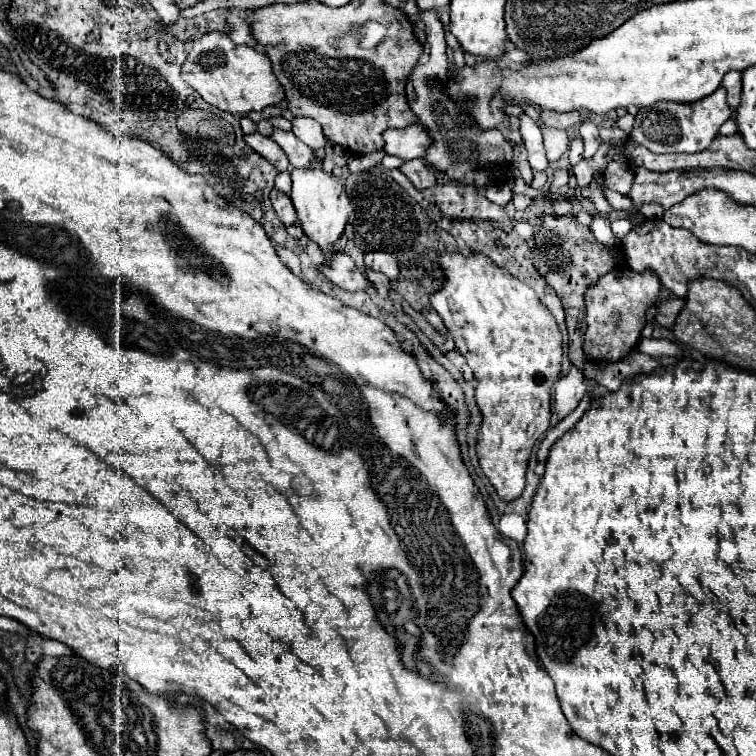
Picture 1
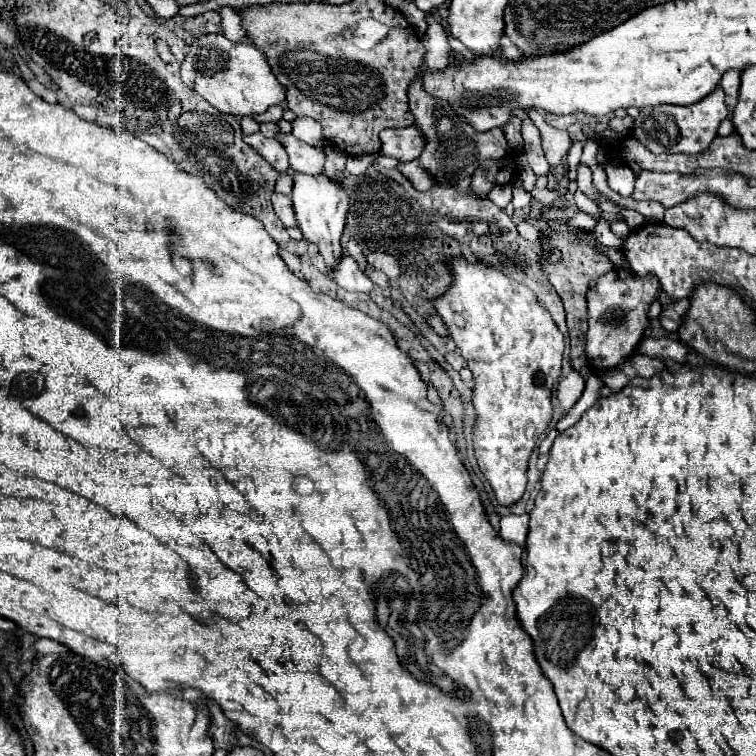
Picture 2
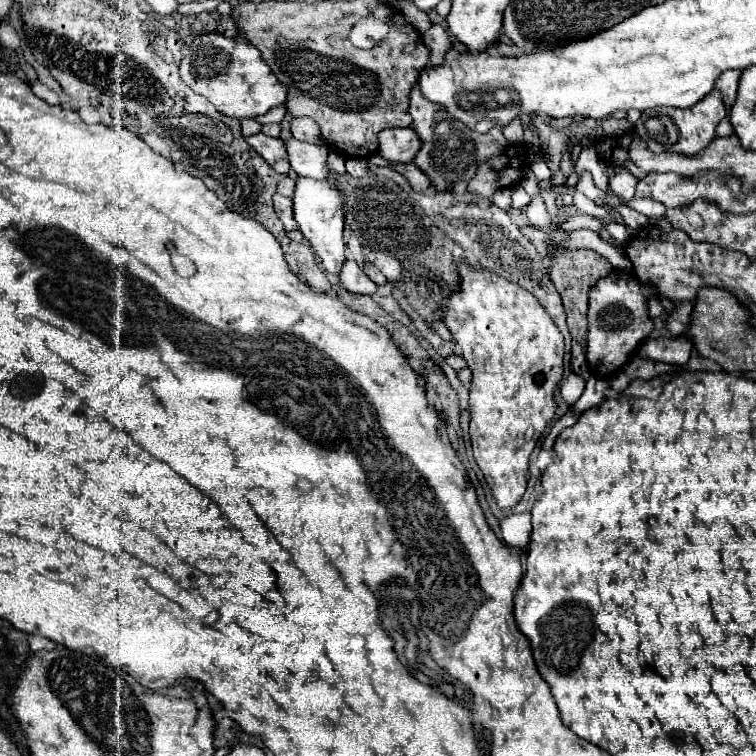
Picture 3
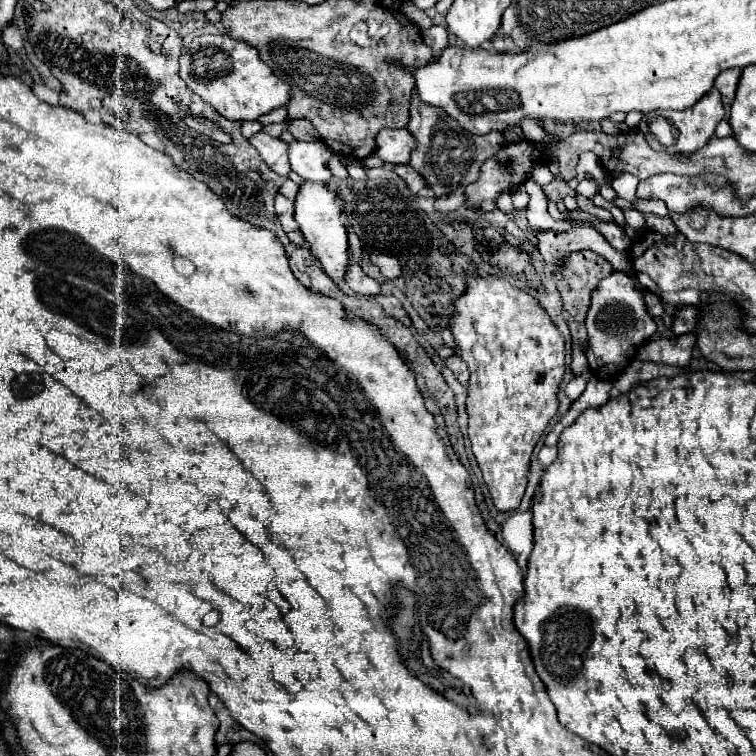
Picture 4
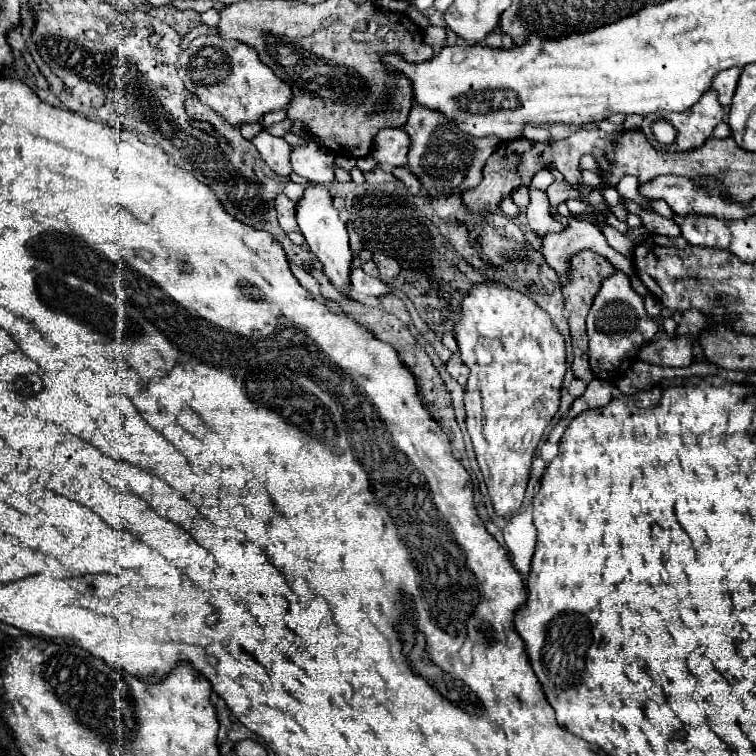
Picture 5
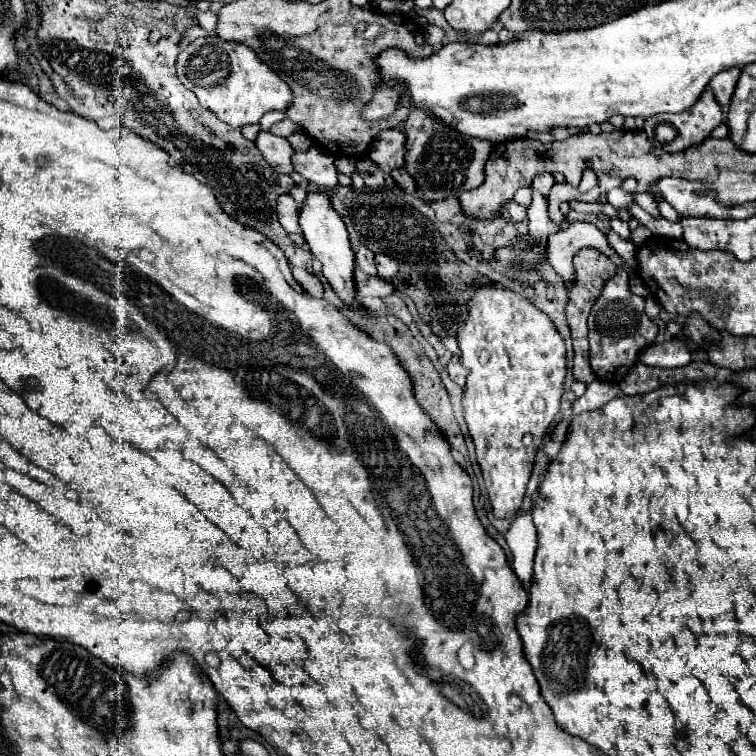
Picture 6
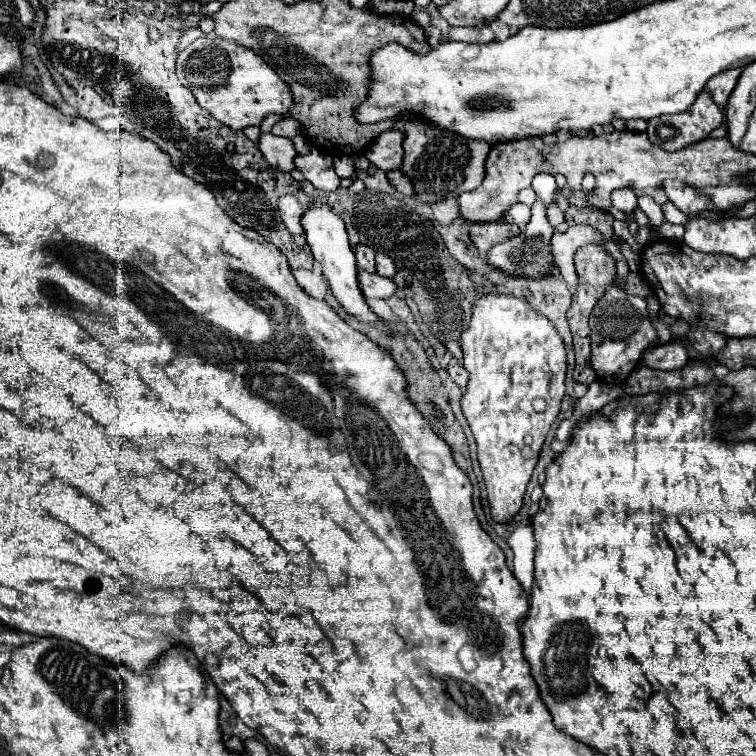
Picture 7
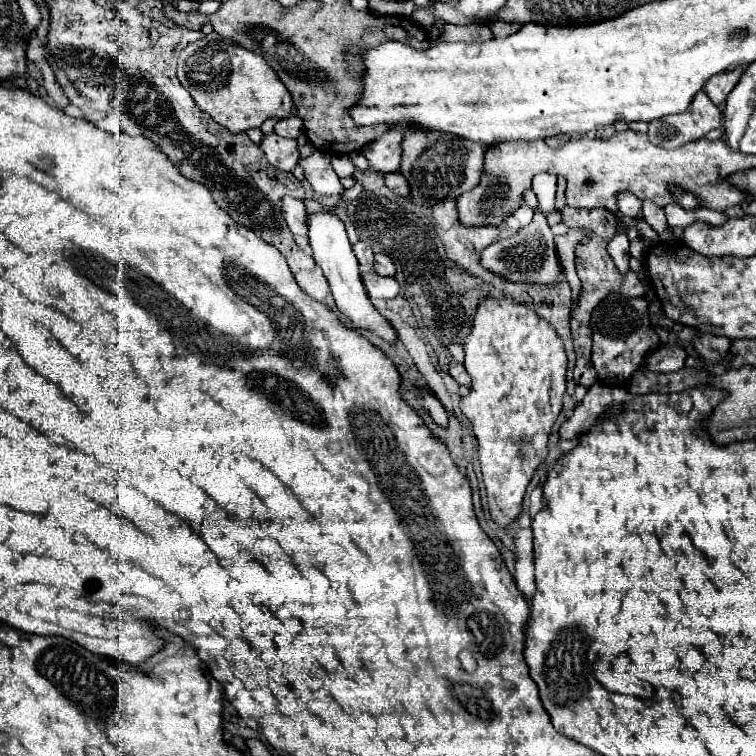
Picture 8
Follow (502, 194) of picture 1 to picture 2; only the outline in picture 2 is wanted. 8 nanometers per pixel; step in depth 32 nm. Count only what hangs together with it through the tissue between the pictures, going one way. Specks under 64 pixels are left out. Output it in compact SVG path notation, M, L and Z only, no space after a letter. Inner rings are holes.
M496 186L494 192L492 192L488 198L490 198L496 206L506 208L506 206L510 204L510 200L512 200L512 188L510 188L510 186Z

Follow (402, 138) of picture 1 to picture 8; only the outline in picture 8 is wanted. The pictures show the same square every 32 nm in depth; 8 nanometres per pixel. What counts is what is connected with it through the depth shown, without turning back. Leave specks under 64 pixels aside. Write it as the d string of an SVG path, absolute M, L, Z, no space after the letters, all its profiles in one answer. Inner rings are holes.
M390 128L386 134L370 142L370 146L362 148L362 154L366 156L372 170L380 174L398 172L400 168L400 142L402 142L402 130Z

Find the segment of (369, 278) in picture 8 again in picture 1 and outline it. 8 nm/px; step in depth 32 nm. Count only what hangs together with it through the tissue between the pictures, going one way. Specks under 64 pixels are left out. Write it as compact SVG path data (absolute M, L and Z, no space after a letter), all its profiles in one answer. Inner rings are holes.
M334 254L332 262L324 264L322 272L326 274L326 278L330 278L330 282L334 282L336 286L348 290L348 292L356 292L356 290L368 290L372 284L370 280L356 268L354 260L348 254Z

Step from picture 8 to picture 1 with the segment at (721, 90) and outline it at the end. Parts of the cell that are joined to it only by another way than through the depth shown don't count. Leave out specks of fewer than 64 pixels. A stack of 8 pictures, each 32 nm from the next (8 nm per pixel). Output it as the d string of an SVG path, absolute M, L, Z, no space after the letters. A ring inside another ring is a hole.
M730 70L730 74L726 74L726 78L722 80L722 86L726 88L726 100L728 106L734 110L740 104L740 92L742 92L742 72Z

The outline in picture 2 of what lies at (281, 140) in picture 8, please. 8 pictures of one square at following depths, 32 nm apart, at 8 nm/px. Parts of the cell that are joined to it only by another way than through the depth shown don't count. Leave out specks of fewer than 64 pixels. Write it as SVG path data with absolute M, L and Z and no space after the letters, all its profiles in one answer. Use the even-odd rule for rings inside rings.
M256 132L256 134L250 134L250 136L244 136L244 142L250 144L280 174L288 172L288 168L290 168L288 154L276 138L266 138L262 132Z

